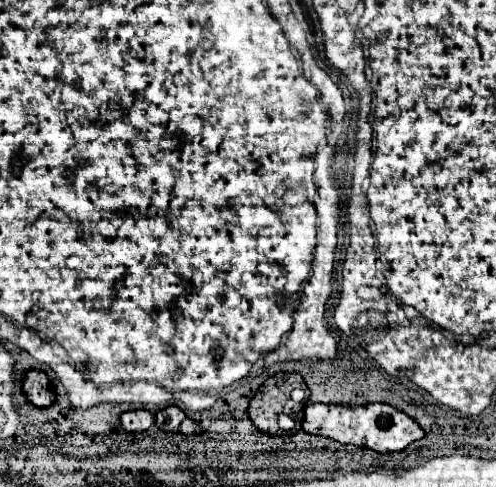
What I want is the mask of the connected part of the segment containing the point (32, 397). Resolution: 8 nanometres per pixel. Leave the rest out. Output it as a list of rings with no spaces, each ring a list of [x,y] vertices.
[[[27,371],[23,379],[25,397],[37,407],[49,407],[55,403],[55,391],[51,379],[43,371]]]

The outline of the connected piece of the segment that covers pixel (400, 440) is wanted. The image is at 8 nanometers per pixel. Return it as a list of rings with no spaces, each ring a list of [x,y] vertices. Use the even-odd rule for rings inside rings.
[[[309,403],[305,407],[303,431],[311,433],[311,435],[331,437],[339,443],[363,445],[363,447],[369,447],[377,453],[403,451],[409,443],[413,443],[425,435],[423,429],[411,417],[407,417],[403,411],[399,411],[387,403],[371,403],[371,405],[357,405],[357,407]]]

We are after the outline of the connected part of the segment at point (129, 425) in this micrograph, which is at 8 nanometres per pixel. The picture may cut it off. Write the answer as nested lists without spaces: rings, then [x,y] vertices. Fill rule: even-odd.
[[[127,411],[121,415],[121,423],[125,431],[147,431],[155,423],[155,415],[151,411]]]

